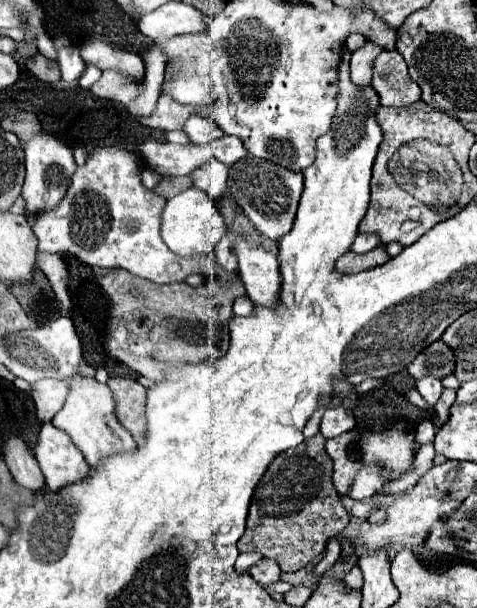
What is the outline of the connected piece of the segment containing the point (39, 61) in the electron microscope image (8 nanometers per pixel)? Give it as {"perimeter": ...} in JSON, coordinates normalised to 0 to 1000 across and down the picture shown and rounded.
{"perimeter":[[[75,89],[71,95],[59,95],[59,99],[55,99],[55,112],[59,112],[75,128],[84,128],[88,135],[101,135],[101,138],[113,138],[113,135],[126,135],[126,132],[130,132],[122,102],[101,99],[101,95],[92,95],[88,89]]]}

